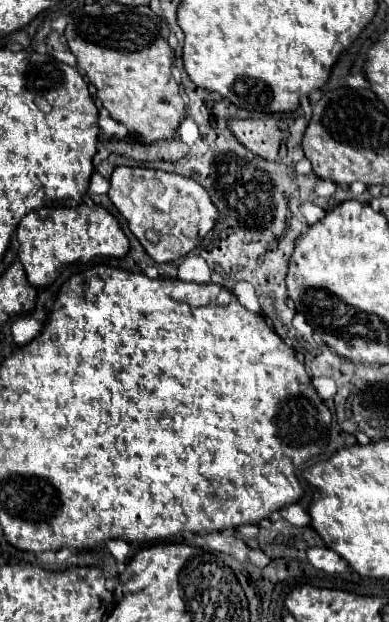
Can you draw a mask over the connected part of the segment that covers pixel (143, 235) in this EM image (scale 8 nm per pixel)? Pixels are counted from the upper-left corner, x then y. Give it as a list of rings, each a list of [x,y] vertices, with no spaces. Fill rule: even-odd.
[[[115,167],[109,183],[109,199],[157,263],[169,263],[185,257],[201,243],[219,219],[217,207],[211,203],[207,191],[197,181],[177,173],[147,167]]]

